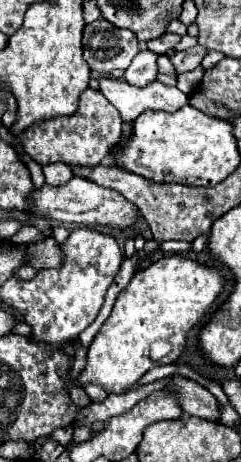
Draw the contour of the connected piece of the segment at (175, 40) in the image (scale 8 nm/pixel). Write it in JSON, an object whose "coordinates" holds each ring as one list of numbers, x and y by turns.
{"coordinates":[[167,32,167,34,163,34,163,36,159,36,159,38,151,40,151,42,147,42,147,50,157,52,157,54,167,54,167,50,175,48,179,44,179,40,181,40,181,36]]}

